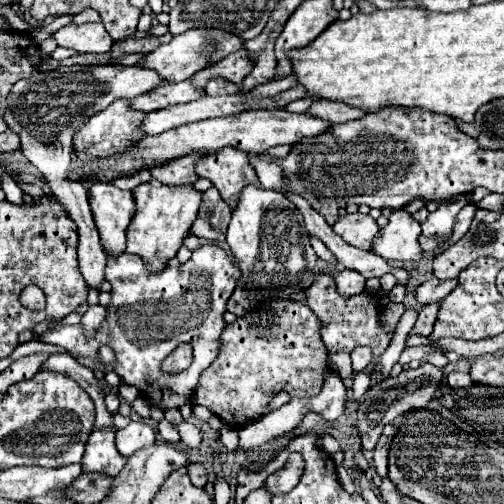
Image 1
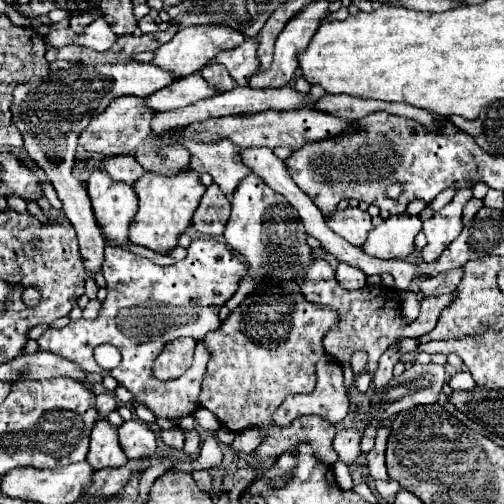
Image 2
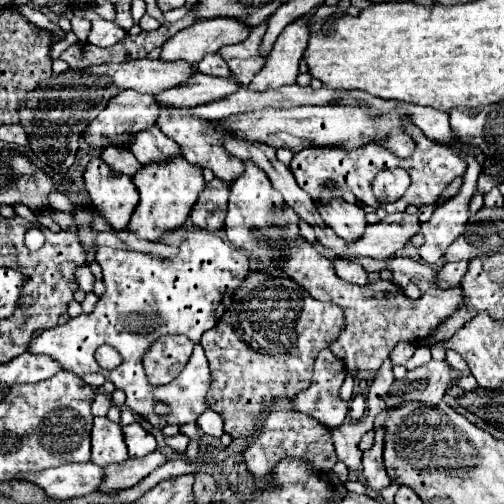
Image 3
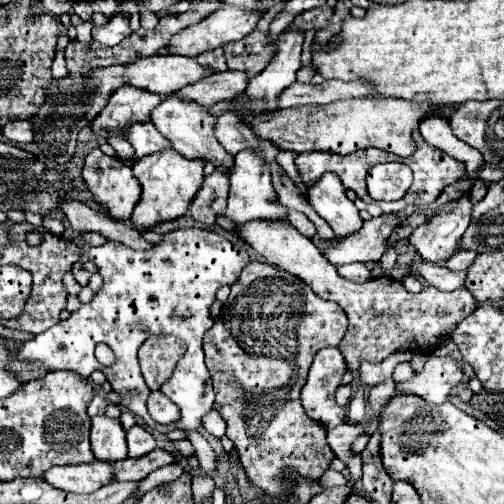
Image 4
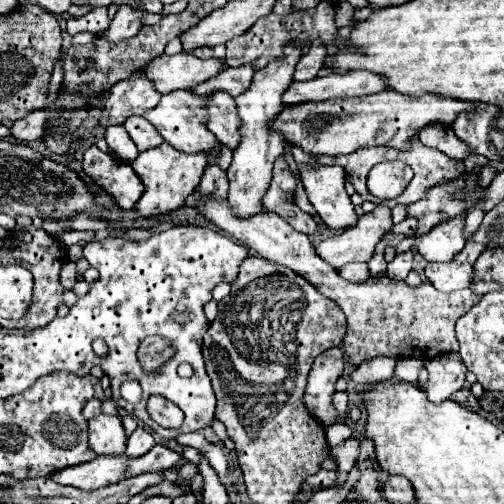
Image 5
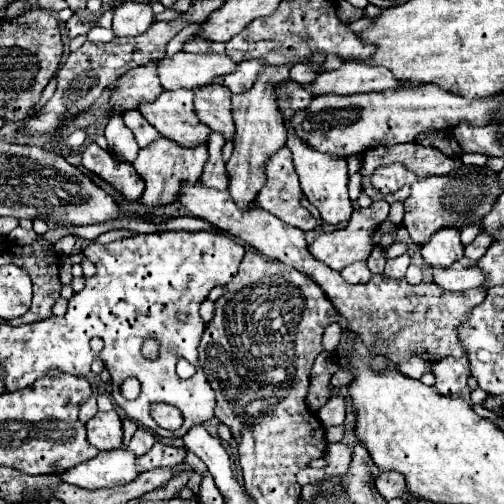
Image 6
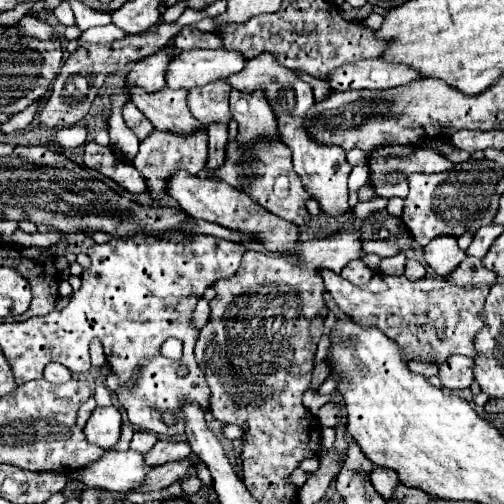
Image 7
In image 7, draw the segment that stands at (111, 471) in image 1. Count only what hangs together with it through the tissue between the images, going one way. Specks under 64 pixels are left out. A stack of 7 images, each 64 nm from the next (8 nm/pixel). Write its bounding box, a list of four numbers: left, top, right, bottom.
[84,408,122,450]

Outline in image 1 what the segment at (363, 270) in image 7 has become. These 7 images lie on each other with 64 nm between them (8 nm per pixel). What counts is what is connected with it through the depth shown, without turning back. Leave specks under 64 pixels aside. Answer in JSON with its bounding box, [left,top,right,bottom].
[336,270,366,296]

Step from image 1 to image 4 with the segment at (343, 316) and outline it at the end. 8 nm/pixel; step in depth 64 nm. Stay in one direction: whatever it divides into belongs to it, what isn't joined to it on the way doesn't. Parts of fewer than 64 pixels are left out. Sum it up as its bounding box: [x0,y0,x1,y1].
[238,220,478,370]

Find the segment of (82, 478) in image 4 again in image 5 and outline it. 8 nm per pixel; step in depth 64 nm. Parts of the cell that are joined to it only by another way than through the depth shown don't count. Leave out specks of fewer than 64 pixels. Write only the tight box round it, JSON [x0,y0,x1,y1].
[52,456,126,490]

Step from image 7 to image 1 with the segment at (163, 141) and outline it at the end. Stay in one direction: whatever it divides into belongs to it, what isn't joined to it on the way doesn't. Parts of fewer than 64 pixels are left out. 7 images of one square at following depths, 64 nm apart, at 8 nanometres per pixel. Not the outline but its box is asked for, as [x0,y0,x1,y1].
[126,182,202,272]

